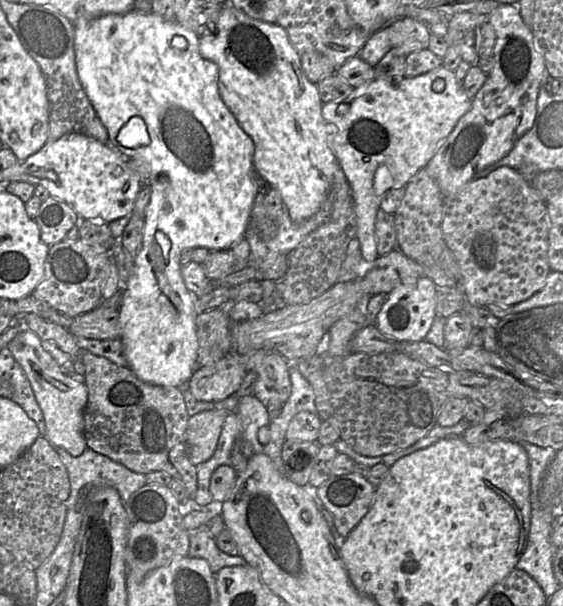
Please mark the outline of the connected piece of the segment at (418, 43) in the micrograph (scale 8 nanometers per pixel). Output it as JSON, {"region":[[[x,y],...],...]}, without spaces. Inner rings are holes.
{"region":[[[406,17],[389,27],[392,48],[398,48],[407,56],[427,49],[430,41],[428,25],[416,18]]]}

